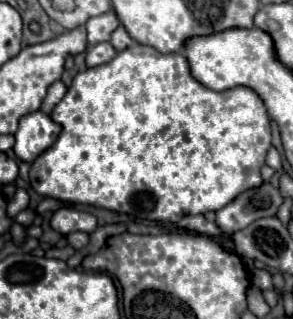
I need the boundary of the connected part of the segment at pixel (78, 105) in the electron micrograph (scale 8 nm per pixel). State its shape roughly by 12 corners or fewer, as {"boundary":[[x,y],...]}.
{"boundary":[[130,45],[78,73],[44,197],[180,221],[262,187],[250,87]]}

